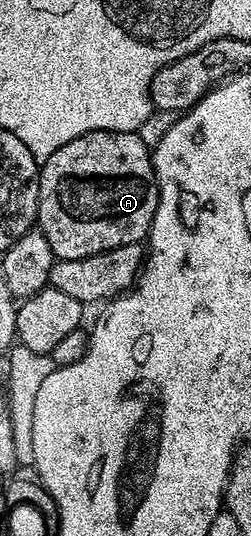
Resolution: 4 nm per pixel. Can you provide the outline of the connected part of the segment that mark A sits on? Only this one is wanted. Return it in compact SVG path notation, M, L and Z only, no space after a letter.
M106 130L87 132L71 140L71 144L63 144L63 148L44 159L40 167L35 226L43 232L43 236L47 236L47 244L51 244L54 259L83 260L83 256L95 256L111 248L146 241L155 208L159 204L159 188L153 171L153 155L140 133Z

